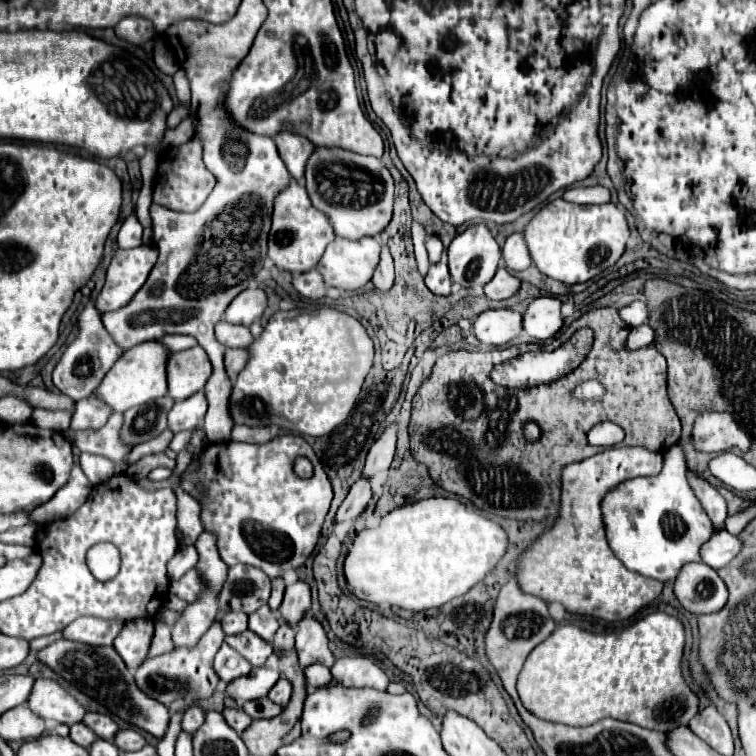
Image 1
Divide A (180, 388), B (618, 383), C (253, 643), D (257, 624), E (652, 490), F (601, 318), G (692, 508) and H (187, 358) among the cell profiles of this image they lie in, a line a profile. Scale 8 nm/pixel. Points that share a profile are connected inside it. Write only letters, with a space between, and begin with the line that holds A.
A H
B F
C
D
E G

